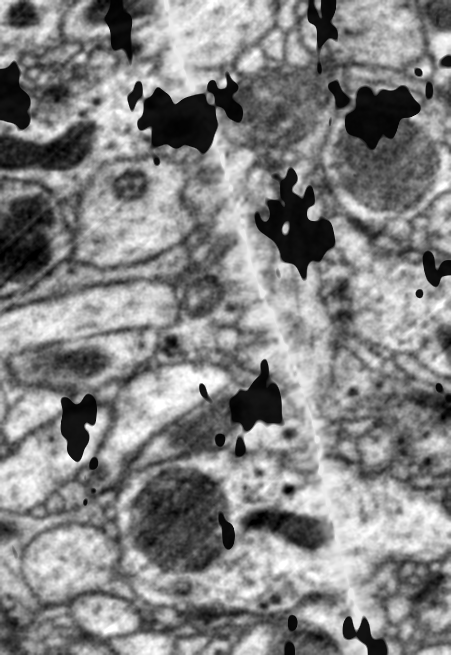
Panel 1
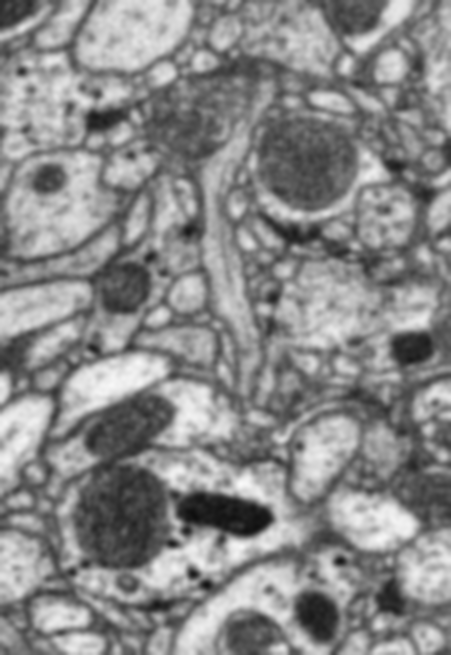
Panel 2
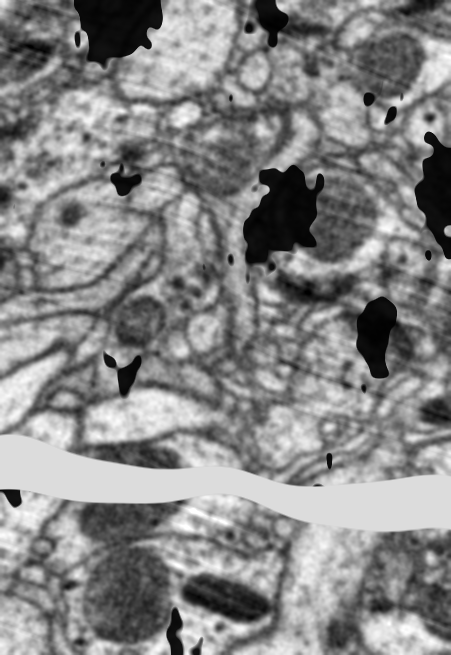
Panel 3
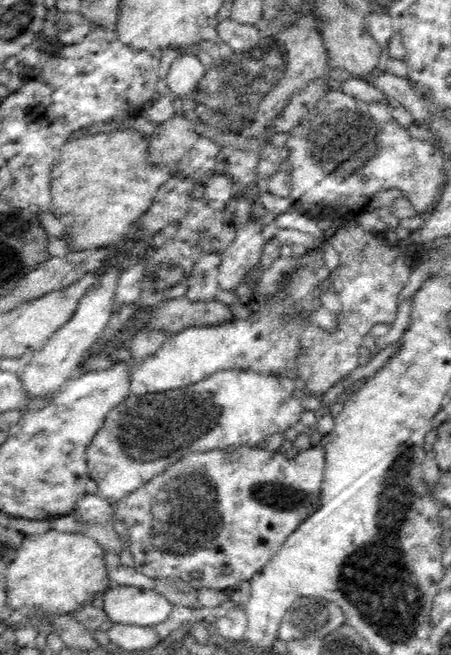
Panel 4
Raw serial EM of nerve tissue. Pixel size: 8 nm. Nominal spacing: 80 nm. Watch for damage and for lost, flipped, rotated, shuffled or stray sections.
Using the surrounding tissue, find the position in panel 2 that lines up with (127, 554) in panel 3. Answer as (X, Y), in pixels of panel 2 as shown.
(120, 478)

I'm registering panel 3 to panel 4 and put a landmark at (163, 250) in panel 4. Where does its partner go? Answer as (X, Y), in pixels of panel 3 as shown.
(138, 292)

